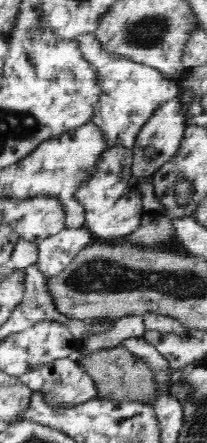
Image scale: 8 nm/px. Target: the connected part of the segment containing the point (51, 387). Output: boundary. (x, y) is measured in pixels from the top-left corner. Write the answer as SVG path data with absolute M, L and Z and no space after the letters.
M57 358L26 372L20 380L31 391L41 393L53 407L71 407L98 397L95 381L75 358Z

